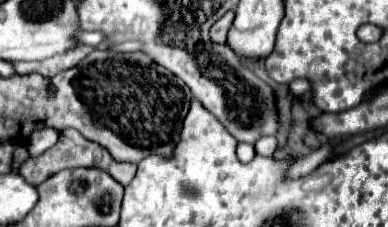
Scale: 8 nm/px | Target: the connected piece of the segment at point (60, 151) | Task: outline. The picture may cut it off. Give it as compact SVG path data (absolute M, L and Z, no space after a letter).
M64 129L64 131L60 131L60 139L58 139L58 143L54 145L54 147L50 147L50 149L46 149L42 155L38 155L38 157L28 157L28 159L24 159L22 163L20 163L20 167L18 167L18 173L30 183L30 185L40 185L42 181L46 181L50 175L54 175L54 173L58 173L58 171L62 171L62 169L72 169L72 167L100 167L100 169L106 169L116 181L120 181L122 185L128 185L132 179L134 179L134 175L136 175L136 165L134 163L122 163L122 161L114 161L112 157L110 157L110 153L104 149L104 147L100 147L100 145L96 145L96 143L92 143L92 141L88 141L88 139L84 139L76 129Z

